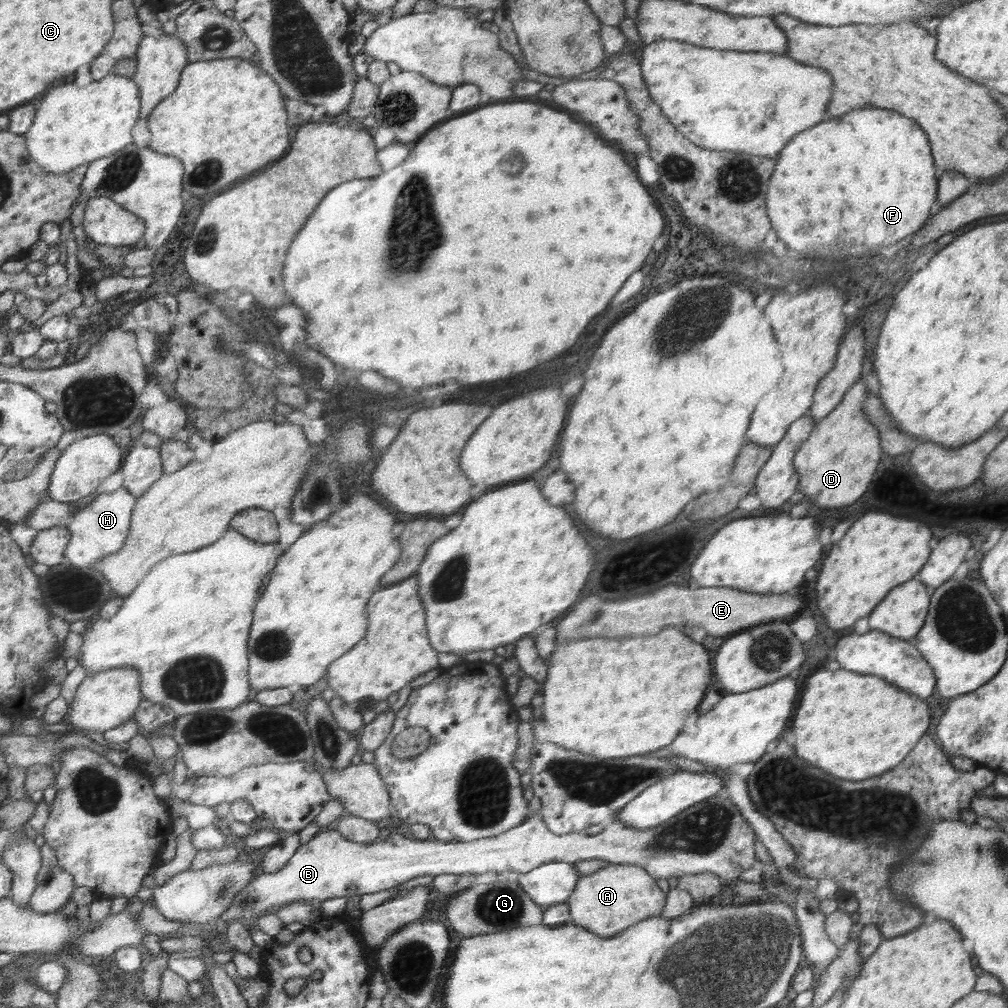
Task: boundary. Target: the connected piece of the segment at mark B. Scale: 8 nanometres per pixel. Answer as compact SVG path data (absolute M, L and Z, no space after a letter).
M715 794L700 804L693 805L682 813L669 818L663 825L653 826L652 829L639 829L623 825L614 821L613 825L605 826L605 829L589 836L585 831L566 835L553 834L544 819L536 813L531 815L528 821L522 822L508 833L498 837L486 838L472 842L442 842L434 838L426 840L410 840L405 838L398 830L392 830L391 834L383 839L378 838L370 845L351 842L336 829L325 829L308 842L301 845L296 853L288 860L288 864L274 872L274 874L258 875L256 880L242 888L242 892L230 906L230 910L218 921L218 929L226 926L228 922L254 920L258 917L278 910L283 905L298 902L322 902L330 898L341 896L361 896L370 892L380 892L388 888L396 887L418 876L432 876L444 874L472 874L474 876L487 872L496 872L502 877L515 877L518 874L528 873L550 862L578 863L592 859L601 859L611 865L632 864L644 867L649 875L656 879L670 879L671 877L683 877L686 875L698 875L702 873L716 874L728 885L738 880L746 870L758 866L758 858L754 853L757 834L748 821L742 817L740 810L730 799L724 799Z

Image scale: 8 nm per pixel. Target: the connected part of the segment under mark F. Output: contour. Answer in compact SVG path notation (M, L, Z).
M866 108L866 110L854 110L854 114L846 113L842 118L835 118L829 121L819 122L806 134L798 134L782 154L778 154L778 174L774 174L774 182L770 182L770 222L774 222L774 230L778 232L778 238L798 252L816 252L816 250L848 250L848 248L858 248L858 254L863 260L870 258L870 252L876 252L884 246L890 246L916 230L924 226L932 214L932 204L937 201L936 188L940 188L936 180L936 168L932 160L932 144L928 144L928 135L925 130L914 122L914 119L900 116L890 110L876 110L876 108Z

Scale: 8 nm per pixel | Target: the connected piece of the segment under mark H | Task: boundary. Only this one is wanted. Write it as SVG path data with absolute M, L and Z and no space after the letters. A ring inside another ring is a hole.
M125 485L114 492L101 493L94 502L79 510L67 525L73 539L66 551L67 558L80 568L95 567L103 558L120 552L131 533L134 512L137 510L138 496Z

